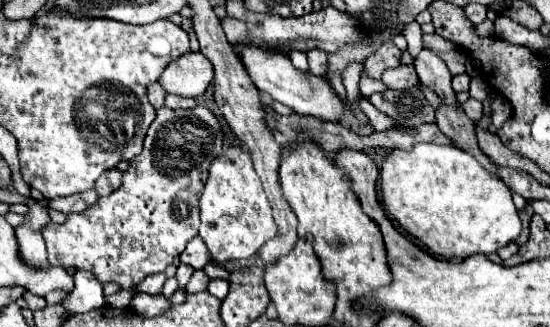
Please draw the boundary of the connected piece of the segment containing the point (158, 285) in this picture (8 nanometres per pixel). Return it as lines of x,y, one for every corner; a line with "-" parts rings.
156,274
156,276
148,276
144,282
140,282
136,286
136,294
138,292
144,292
144,294
158,294
162,290
162,284
164,284
164,274

